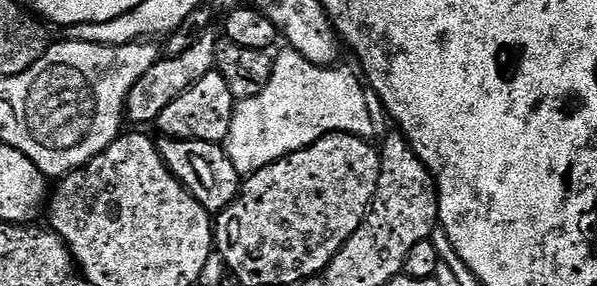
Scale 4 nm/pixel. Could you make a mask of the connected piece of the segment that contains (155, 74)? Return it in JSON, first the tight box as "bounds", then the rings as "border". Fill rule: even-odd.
{"bounds":[125,31,219,127],"border":[[[207,31],[200,35],[200,39],[196,39],[196,43],[192,43],[192,47],[188,47],[188,51],[184,51],[175,57],[163,56],[155,65],[148,67],[148,72],[140,79],[136,79],[136,87],[132,87],[132,91],[128,91],[128,99],[126,100],[125,120],[130,121],[131,126],[146,127],[149,123],[157,122],[160,111],[164,111],[164,107],[168,107],[168,103],[172,103],[172,99],[180,99],[180,95],[184,95],[184,91],[188,91],[188,87],[192,87],[200,79],[204,79],[204,75],[215,72],[214,60],[216,59],[216,51],[218,50],[219,34],[214,31]]]}

